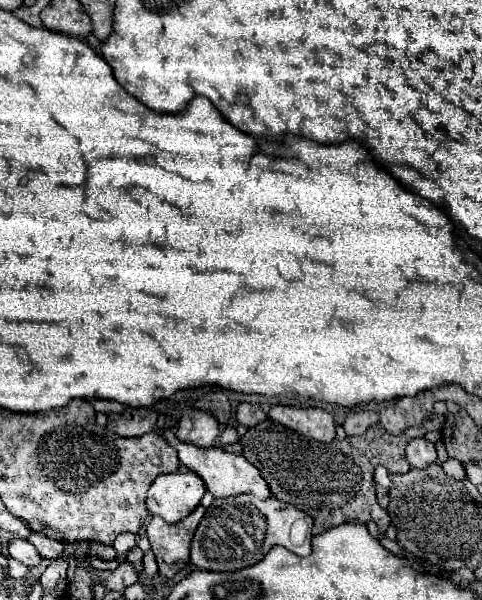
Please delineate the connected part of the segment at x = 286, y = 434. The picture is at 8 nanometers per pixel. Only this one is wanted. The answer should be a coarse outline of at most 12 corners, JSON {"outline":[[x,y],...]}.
{"outline":[[266,419],[240,443],[272,495],[314,517],[314,535],[390,517],[374,469],[409,471],[390,435],[320,443]]}

